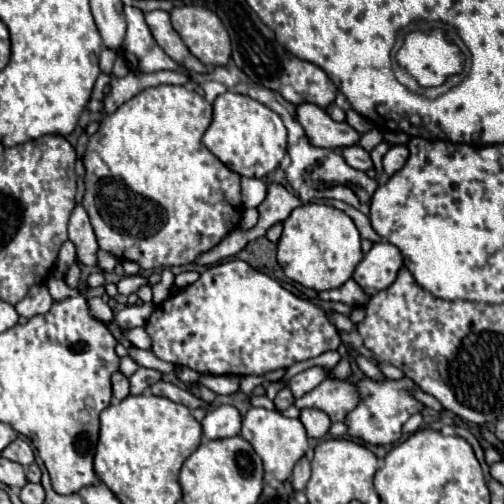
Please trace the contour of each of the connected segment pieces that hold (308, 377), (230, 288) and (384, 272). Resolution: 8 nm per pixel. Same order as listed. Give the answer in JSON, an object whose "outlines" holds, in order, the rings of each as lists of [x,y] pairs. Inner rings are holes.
{"outlines":[[[[322,366],[306,368],[304,372],[296,374],[296,376],[290,380],[290,390],[294,392],[296,398],[300,398],[300,396],[304,396],[306,392],[310,392],[312,388],[316,388],[324,378],[326,378],[326,368],[322,368]]],[[[242,260],[222,262],[218,266],[206,268],[198,282],[180,290],[178,294],[164,300],[146,322],[146,332],[152,340],[152,352],[166,362],[188,366],[200,374],[266,374],[272,370],[288,368],[296,362],[316,358],[328,350],[338,350],[340,338],[338,330],[328,322],[324,310],[306,302],[288,290],[284,290],[274,278],[250,268]]],[[[382,240],[376,242],[364,256],[364,260],[356,266],[354,280],[368,296],[374,296],[376,292],[388,288],[394,282],[402,264],[404,260],[400,256],[400,250],[394,244]]]]}

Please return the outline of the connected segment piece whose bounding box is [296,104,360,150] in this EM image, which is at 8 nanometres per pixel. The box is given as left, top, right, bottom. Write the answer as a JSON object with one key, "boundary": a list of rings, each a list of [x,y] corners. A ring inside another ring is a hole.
{"boundary":[[[300,104],[296,120],[306,130],[306,136],[314,146],[328,148],[328,150],[342,150],[348,146],[358,144],[360,132],[356,132],[346,122],[332,120],[326,110],[318,108],[316,104]]]}

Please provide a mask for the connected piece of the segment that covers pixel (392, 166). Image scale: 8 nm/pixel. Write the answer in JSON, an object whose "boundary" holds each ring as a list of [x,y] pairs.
{"boundary":[[[390,146],[388,152],[384,154],[384,160],[382,160],[384,172],[388,176],[392,176],[394,172],[398,172],[406,164],[406,160],[408,160],[408,146]]]}

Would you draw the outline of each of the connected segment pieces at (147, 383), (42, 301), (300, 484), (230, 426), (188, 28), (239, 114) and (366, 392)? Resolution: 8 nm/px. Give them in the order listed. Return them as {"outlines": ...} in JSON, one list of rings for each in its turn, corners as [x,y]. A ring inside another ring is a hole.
{"outlines":[[[[138,368],[132,376],[130,376],[130,392],[132,394],[142,394],[146,392],[152,384],[160,382],[162,374],[158,370],[150,370],[150,368]]],[[[44,284],[32,286],[28,296],[22,302],[16,304],[16,312],[20,316],[26,316],[26,318],[32,318],[32,316],[38,316],[38,314],[46,314],[50,308],[52,308],[52,298],[50,298],[48,288]]],[[[300,458],[294,466],[294,472],[292,472],[292,486],[294,490],[302,490],[306,486],[306,482],[310,480],[310,462],[308,458]]],[[[222,404],[214,410],[210,410],[206,414],[206,418],[202,420],[202,430],[204,436],[210,440],[218,440],[218,438],[232,438],[240,434],[240,412],[238,408],[230,406],[230,404]]],[[[176,6],[170,12],[174,30],[188,50],[206,66],[224,66],[230,58],[230,36],[222,20],[204,6]]],[[[224,92],[214,100],[212,124],[208,126],[202,142],[236,174],[248,178],[264,178],[278,168],[286,154],[286,126],[276,112],[258,100],[252,100],[246,94]]],[[[364,376],[358,384],[356,390],[360,394],[360,402],[348,416],[344,418],[344,424],[348,426],[348,434],[354,438],[362,438],[368,444],[394,444],[402,438],[402,426],[404,422],[412,416],[422,412],[424,404],[414,398],[416,384],[410,378],[402,380],[392,380],[392,378],[382,378],[382,380],[370,380]]]]}

